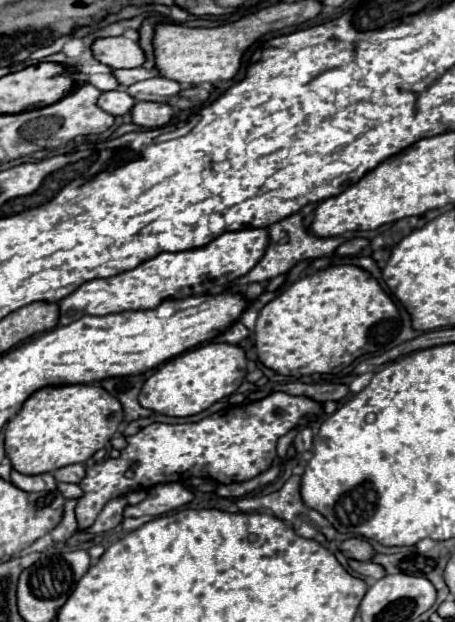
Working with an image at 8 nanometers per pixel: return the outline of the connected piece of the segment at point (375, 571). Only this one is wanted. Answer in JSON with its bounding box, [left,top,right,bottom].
[348,560,386,580]

